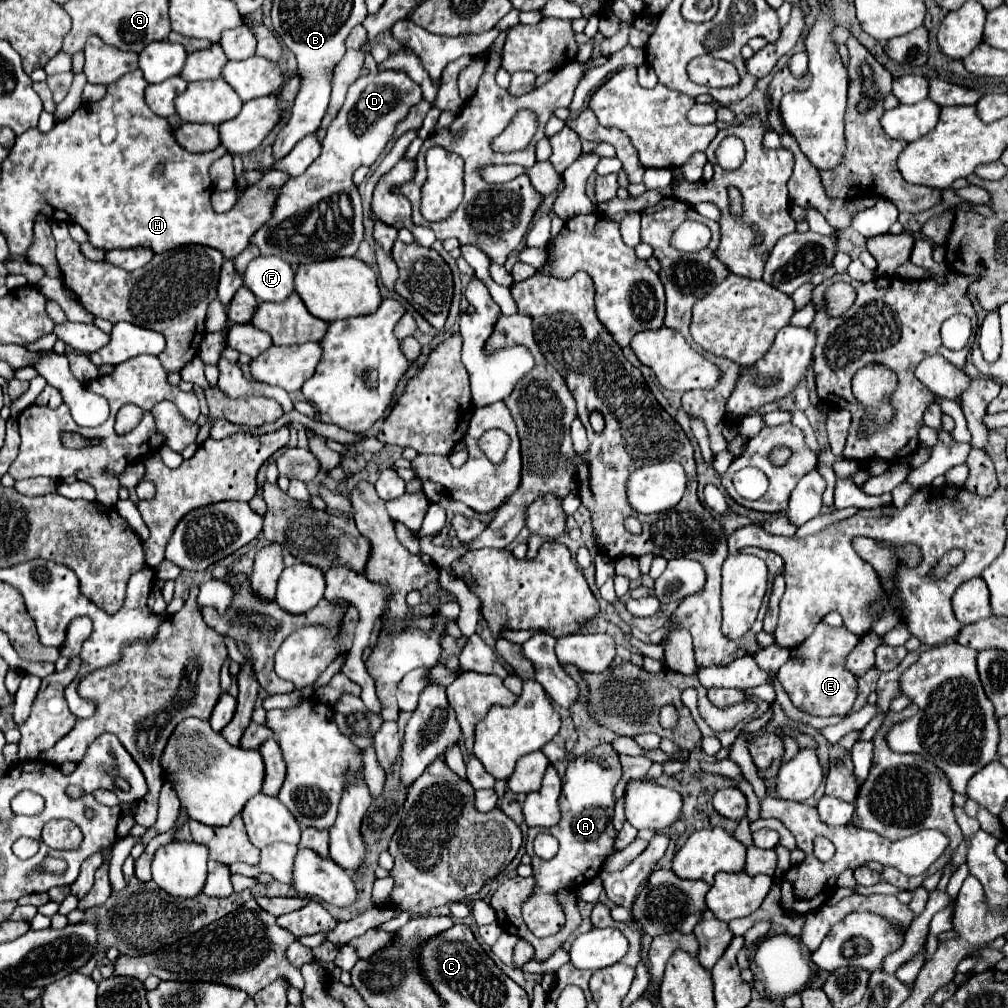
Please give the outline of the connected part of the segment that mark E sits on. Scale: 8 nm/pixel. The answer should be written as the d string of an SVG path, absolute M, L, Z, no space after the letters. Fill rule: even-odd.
M819 622L815 632L803 644L791 648L791 658L779 668L777 680L799 710L821 718L851 712L857 698L857 678L845 668L845 660L857 642L859 636L845 626L831 628L825 622Z

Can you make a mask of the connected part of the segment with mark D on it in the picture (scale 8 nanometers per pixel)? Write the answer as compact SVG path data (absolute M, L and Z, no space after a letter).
M375 72L375 74L359 76L349 86L343 108L339 110L339 114L327 128L321 156L307 168L305 174L301 174L295 180L293 178L287 180L287 184L279 190L279 198L277 198L275 214L273 214L271 222L267 222L267 226L263 226L261 230L255 232L251 242L259 246L261 254L279 256L285 262L289 262L291 266L311 264L311 262L319 262L319 260L333 260L333 258L341 258L341 256L355 256L359 242L363 240L363 222L361 222L363 206L361 206L357 186L353 184L353 172L361 164L369 164L379 158L379 154L383 152L383 148L387 146L387 142L393 134L395 122L399 122L399 118L403 118L403 114L419 100L421 100L421 88L419 88L419 84L411 82L411 78L407 78L407 74Z

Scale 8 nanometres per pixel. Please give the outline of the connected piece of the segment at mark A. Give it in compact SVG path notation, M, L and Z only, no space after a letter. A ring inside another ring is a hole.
M611 752L609 758L601 756L591 756L583 754L567 764L567 772L563 776L563 790L559 796L559 810L561 810L561 820L555 826L549 828L529 828L527 836L527 854L531 856L531 866L533 866L533 876L535 876L535 892L525 900L523 904L523 920L529 926L529 930L539 936L553 936L557 934L563 924L565 924L565 912L561 902L557 900L557 892L561 888L573 888L581 886L589 880L593 880L601 868L603 860L611 854L613 842L615 842L615 828L613 828L613 788L621 778L621 764L617 754ZM537 834L551 834L559 840L559 852L551 860L541 860L533 852L533 840Z

